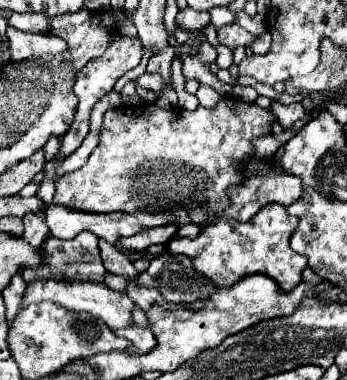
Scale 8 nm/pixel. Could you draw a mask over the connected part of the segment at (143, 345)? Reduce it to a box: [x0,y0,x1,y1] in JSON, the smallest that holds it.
[114,326,156,354]

